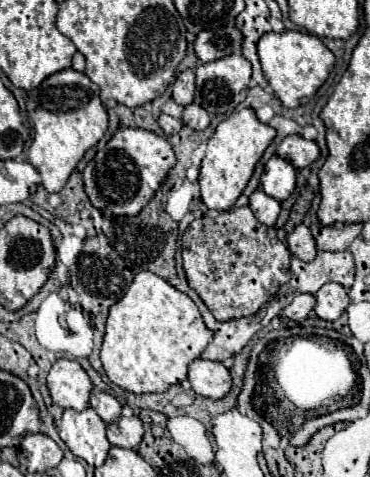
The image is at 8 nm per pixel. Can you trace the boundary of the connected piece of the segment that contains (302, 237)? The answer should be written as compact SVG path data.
M299 224L295 226L295 230L287 236L287 250L301 258L303 262L311 262L317 254L317 248L315 248L315 240L309 232L309 228L305 224Z

